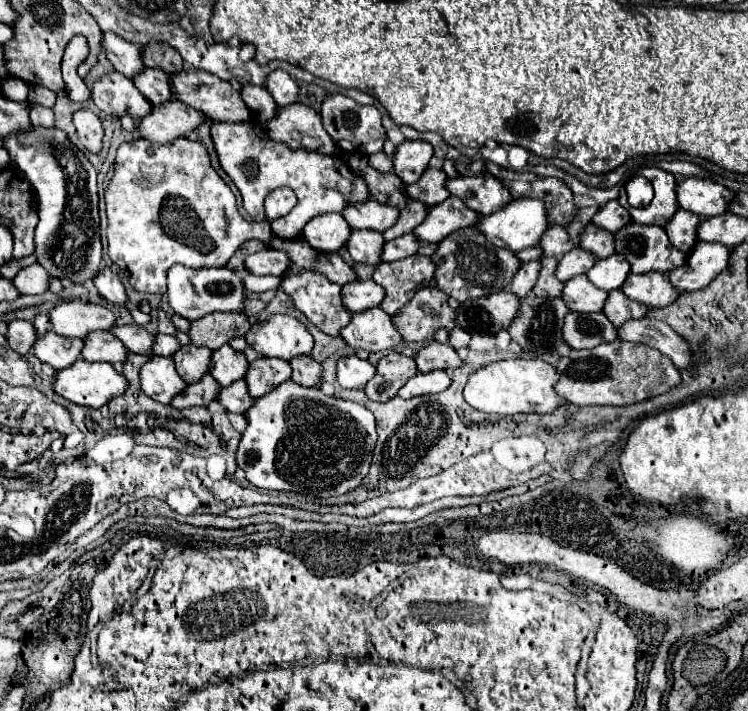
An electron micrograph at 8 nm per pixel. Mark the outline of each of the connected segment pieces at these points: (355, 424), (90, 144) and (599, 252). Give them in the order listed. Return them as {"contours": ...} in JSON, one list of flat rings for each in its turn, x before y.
{"contours":[[[288,380,280,384,262,400,254,400,256,404,246,412,248,428,242,434,236,462,238,468,246,472,246,478,252,486,274,492,296,492,308,498,330,498,356,490,366,478,372,462,372,450,376,448,376,420,374,414,350,400,342,400,336,396,326,396,320,388,302,388,296,382]],[[78,110,74,112,74,126,76,126,78,138,84,144,84,148,92,154,100,154,102,138,104,138,102,120,96,114,92,114,90,110]],[[588,224,582,238,580,238,580,246,592,254,596,254,598,258,606,258,616,254,616,242,614,242,614,234,606,232,604,228,598,228,594,224]]]}

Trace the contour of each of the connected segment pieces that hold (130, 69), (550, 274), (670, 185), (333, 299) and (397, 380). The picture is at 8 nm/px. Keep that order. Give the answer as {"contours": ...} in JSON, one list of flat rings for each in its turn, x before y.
{"contours":[[[106,32,102,38,102,46,106,50,108,60,116,68,116,72,122,72,126,78,134,78,144,70,142,52,136,44,130,44,122,40,120,36,114,36,112,32]],[[546,256,542,258,542,272,540,272,538,282,534,286,536,296,540,296,540,298,558,298,558,296,562,296,564,282,560,282,554,276,556,266,558,266,556,258,546,258]],[[646,166,638,170,638,176,644,176,652,188,654,188,654,200,646,206,646,208,634,208,628,204,628,196,626,190,620,190,620,198,618,202,622,206,626,206,626,210,630,212,632,220,638,224,646,224,646,226,666,226,672,216,678,210,678,200,676,200,676,178,674,174,656,168,656,166]],[[300,270,296,274,284,276,282,280,282,290,292,298,294,306,322,332,326,332,328,336,338,338,340,330,350,324,352,320,352,312,344,306,342,302,342,288,334,282,330,282,324,274,314,272,314,270]],[[392,350,378,362,376,376,370,380,370,384,366,384,364,392,374,402,388,402,414,374,418,374,416,360]]]}

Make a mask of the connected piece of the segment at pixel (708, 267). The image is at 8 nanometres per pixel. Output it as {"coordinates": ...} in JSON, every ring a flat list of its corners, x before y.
{"coordinates":[[698,242,698,248,688,256,682,268,668,274,678,292,694,292,710,286,710,282,728,266,730,248,722,244]]}

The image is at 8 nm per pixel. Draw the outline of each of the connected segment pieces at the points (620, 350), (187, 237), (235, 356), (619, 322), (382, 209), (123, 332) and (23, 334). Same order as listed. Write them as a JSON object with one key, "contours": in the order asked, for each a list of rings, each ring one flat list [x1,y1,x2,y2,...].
{"contours":[[[616,340,614,344,600,344,594,350,572,350,568,358,562,358,556,366,560,380,556,392,570,404,600,404,600,406,628,406,666,394,682,384,680,370,646,344]],[[144,138,122,144,114,162,114,178,104,192,104,198,108,214,108,254,114,264,128,270,128,282,132,288,148,294,166,292,166,274,174,264,184,264,188,268,222,268,248,240,260,240,270,246,274,240,270,222,290,212,290,208,296,204,296,196,290,192,290,188,278,188,266,198,266,220,244,220,236,208,232,190,212,168,206,146,190,138,176,140,172,146,154,144]],[[224,344,222,348,212,352,212,368,210,374,222,384,230,386,236,380,242,380,248,370,248,360,244,352,234,350,232,346]],[[618,290,618,292,610,292,604,314,616,328,622,328,632,318,644,318,648,314,648,308,638,302,628,300,626,294,622,290]],[[370,198,366,204,346,208,346,212,342,212,342,216,350,224,350,228,386,232,388,228,392,228,398,222,400,212,394,206,384,206,384,204,378,204,374,198]],[[130,324,130,326,116,326,116,328,112,328,112,332,114,332,114,336,118,336,126,344,126,348,130,352,144,354,148,358,154,356,152,348,156,344,156,336,146,332,144,328,136,326,136,324]],[[14,320,8,324,8,344,18,354,26,356,32,350,36,340,38,340,38,332,32,328,32,322]]]}

